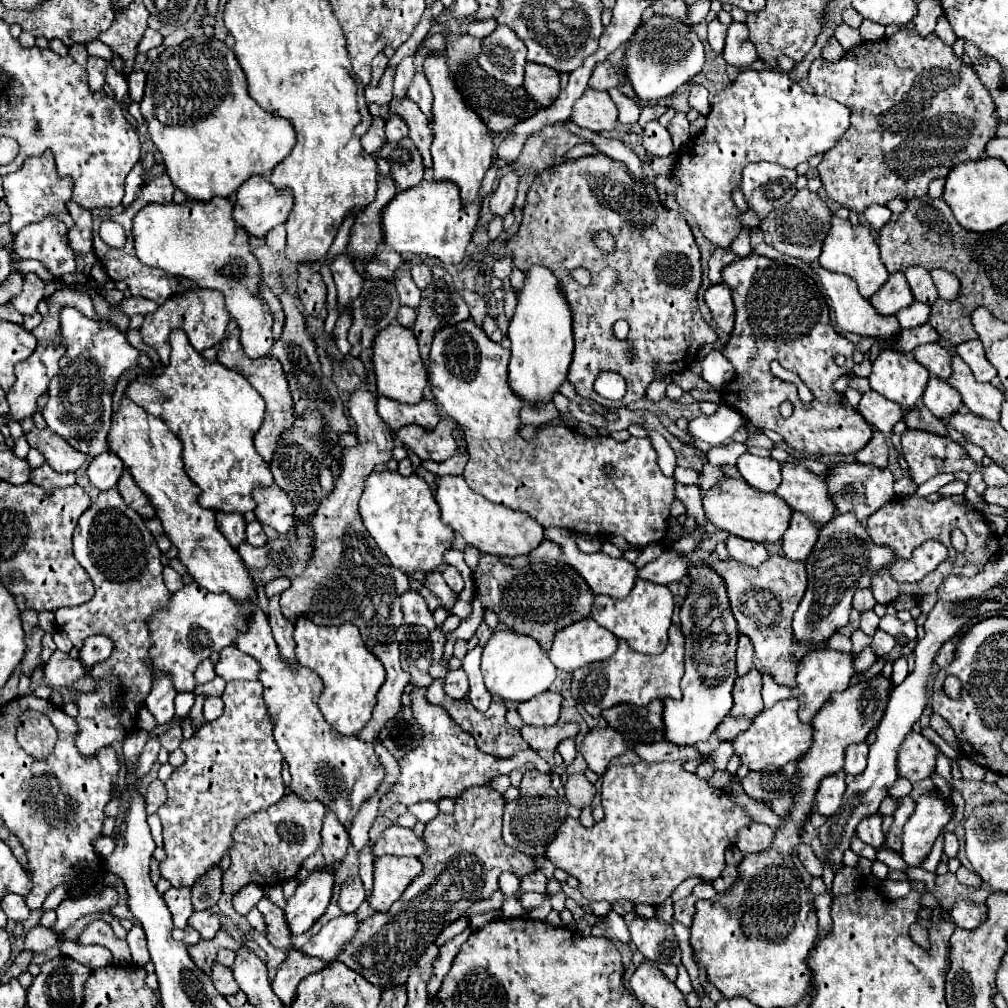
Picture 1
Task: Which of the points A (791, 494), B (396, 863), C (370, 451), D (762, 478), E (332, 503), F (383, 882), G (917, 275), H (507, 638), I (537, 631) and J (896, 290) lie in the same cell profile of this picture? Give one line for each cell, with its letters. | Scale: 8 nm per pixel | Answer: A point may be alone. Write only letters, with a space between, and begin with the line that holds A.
A
B F
C E
D
G
H
I
J

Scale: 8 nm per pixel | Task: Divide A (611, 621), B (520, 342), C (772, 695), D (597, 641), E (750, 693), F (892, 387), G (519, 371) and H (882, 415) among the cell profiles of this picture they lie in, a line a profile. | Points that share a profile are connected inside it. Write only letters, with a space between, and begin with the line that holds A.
A
B G
C
D
E
F
H

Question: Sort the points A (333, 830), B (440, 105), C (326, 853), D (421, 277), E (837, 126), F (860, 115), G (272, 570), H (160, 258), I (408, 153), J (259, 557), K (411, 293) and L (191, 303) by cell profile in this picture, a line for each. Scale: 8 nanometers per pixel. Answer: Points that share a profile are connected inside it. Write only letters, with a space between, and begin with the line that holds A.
A C
B
D
E
F
G J
H
I
K
L

